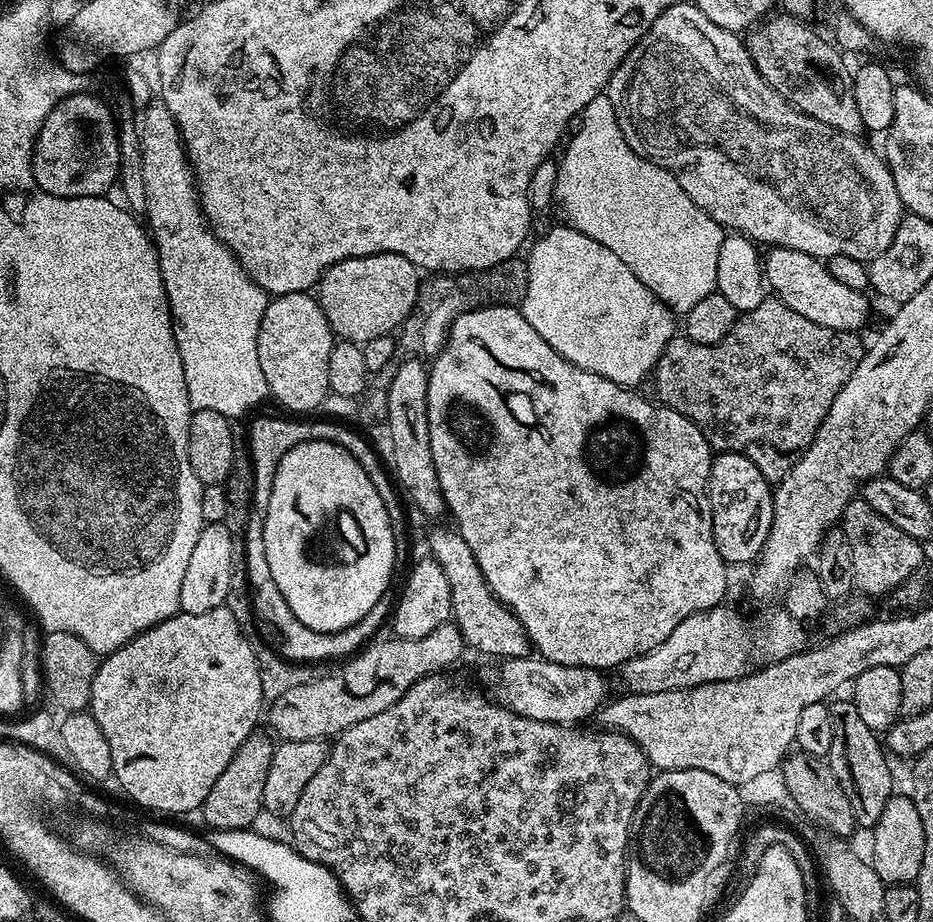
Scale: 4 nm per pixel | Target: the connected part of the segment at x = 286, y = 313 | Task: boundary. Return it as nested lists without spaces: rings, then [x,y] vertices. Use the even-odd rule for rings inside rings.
[[[295,292],[285,296],[273,296],[269,299],[266,310],[262,314],[262,322],[258,326],[258,363],[262,366],[262,374],[266,374],[266,382],[271,399],[277,400],[284,409],[292,414],[308,414],[329,395],[328,371],[330,370],[330,350],[334,343],[334,333],[326,314],[322,310],[319,299],[308,292]]]

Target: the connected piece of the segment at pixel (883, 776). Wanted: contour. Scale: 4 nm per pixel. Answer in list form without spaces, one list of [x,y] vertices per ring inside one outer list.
[[[848,698],[835,700],[828,704],[830,722],[834,722],[834,738],[826,759],[830,770],[834,770],[834,778],[838,778],[838,786],[842,786],[842,790],[846,790],[846,798],[850,798],[850,810],[854,810],[857,825],[871,830],[875,828],[886,802],[894,794],[889,757],[878,733],[862,722],[858,706],[854,706]]]

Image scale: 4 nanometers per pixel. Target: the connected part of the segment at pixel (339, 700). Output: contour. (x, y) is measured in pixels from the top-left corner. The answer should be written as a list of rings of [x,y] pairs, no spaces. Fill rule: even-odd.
[[[327,674],[320,681],[297,686],[271,701],[266,708],[266,724],[268,720],[271,731],[281,741],[335,738],[366,718],[374,718],[372,712],[368,712],[368,696],[352,696],[339,674]]]

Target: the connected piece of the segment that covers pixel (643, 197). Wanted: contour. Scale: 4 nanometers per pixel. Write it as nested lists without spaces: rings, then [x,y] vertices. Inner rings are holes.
[[[606,94],[595,96],[585,106],[575,128],[556,172],[556,200],[568,219],[565,221],[586,234],[586,238],[594,238],[594,242],[606,246],[606,250],[614,250],[614,254],[634,270],[634,278],[638,278],[638,282],[649,288],[673,313],[683,314],[698,306],[702,298],[716,291],[718,250],[722,250],[725,229],[710,218],[706,210],[690,202],[690,194],[678,186],[674,174],[645,156],[639,156],[628,145],[618,126],[618,118],[614,118],[614,106]]]

